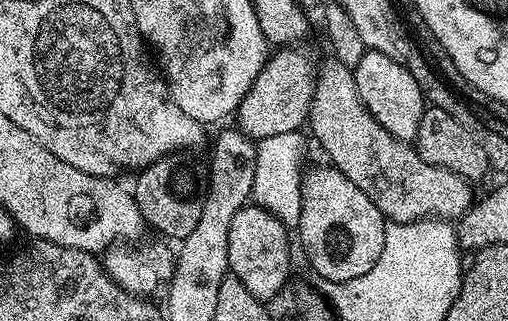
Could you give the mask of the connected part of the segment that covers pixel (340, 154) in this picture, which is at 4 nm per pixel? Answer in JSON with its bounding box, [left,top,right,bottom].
[307,57,475,223]

